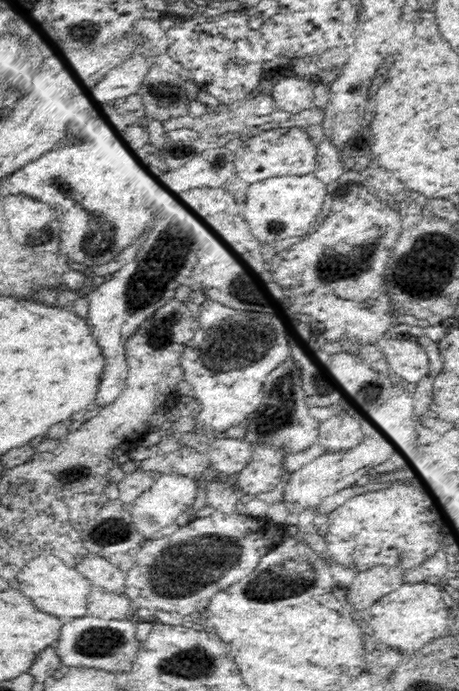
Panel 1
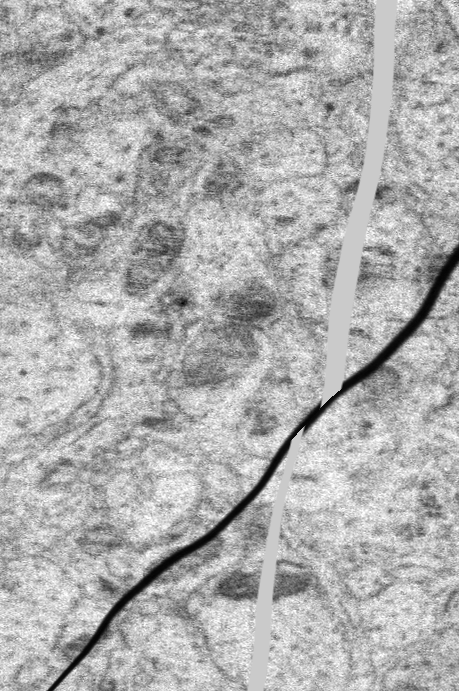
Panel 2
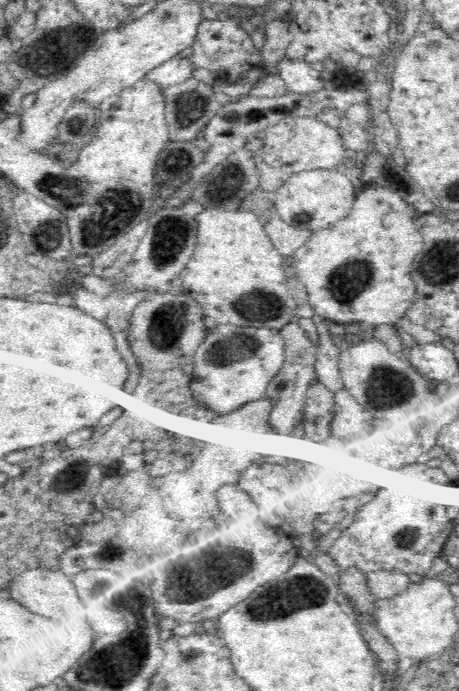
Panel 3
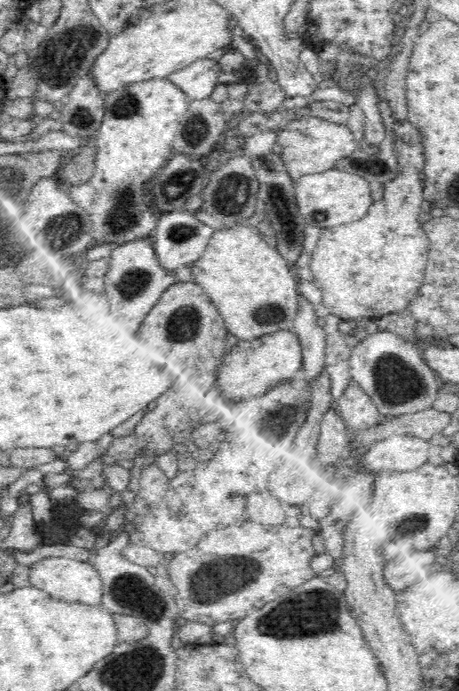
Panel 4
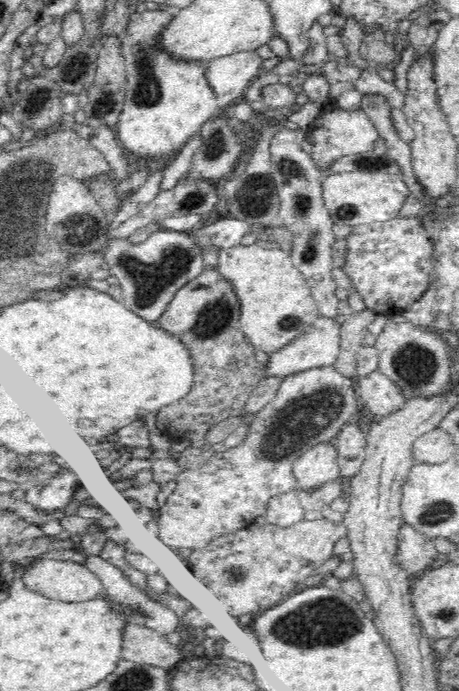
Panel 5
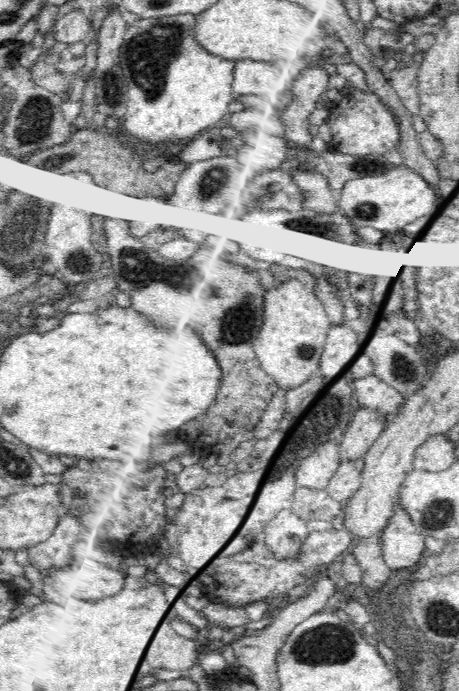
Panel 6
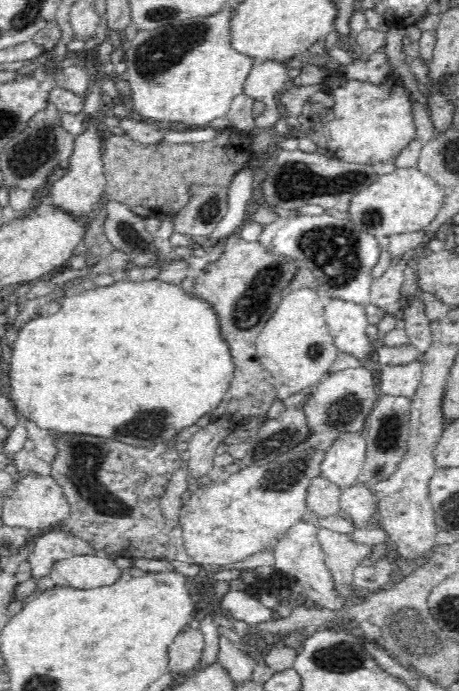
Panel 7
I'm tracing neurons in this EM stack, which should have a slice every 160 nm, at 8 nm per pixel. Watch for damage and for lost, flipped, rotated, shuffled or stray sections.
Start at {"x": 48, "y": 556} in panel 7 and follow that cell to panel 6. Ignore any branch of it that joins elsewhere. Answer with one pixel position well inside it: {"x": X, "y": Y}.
{"x": 55, "y": 552}

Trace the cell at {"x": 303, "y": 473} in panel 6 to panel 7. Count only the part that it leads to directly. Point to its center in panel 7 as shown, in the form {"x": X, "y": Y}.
{"x": 341, "y": 466}

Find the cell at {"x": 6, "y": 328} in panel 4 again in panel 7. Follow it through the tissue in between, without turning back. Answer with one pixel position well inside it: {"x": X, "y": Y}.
{"x": 131, "y": 361}

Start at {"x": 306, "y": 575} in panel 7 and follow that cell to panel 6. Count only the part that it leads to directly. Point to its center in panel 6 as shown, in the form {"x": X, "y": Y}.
{"x": 286, "y": 531}

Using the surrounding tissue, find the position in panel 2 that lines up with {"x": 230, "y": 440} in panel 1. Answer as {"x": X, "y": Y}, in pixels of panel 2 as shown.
{"x": 219, "y": 448}

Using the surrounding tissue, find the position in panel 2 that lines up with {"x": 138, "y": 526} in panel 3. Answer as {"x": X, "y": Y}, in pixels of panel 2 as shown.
{"x": 142, "y": 521}

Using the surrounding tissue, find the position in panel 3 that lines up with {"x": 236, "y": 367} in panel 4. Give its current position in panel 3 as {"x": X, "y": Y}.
{"x": 237, "y": 366}

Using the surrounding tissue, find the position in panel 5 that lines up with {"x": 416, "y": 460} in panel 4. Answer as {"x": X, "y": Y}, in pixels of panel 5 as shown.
{"x": 427, "y": 458}

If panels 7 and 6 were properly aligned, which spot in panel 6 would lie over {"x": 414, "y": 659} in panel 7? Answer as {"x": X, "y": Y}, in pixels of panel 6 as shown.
{"x": 408, "y": 658}

